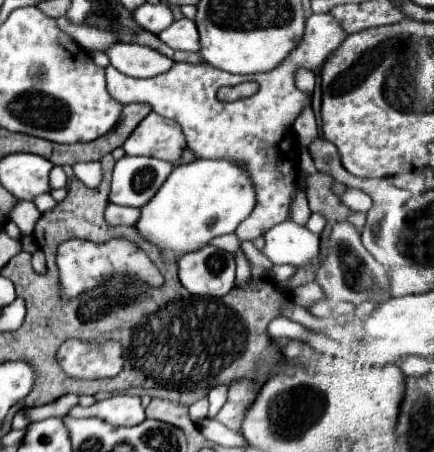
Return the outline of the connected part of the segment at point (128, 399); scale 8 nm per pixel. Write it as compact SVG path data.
M119 394L119 396L99 400L89 408L75 406L69 414L73 414L75 418L89 418L89 416L105 418L115 426L135 426L145 420L145 408L141 398L129 394Z

